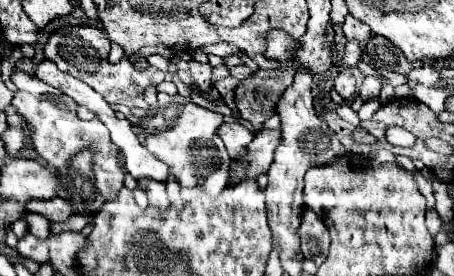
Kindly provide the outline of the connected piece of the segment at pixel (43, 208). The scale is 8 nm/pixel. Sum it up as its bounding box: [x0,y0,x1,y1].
[25,198,71,222]

